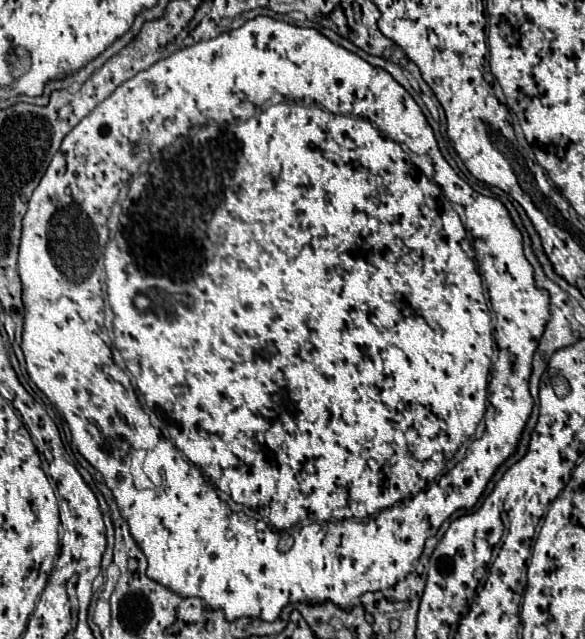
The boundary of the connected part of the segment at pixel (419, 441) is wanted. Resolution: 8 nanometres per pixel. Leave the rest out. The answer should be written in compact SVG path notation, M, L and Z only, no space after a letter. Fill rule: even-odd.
M256 17L256 19L250 19L250 21L246 21L240 29L222 33L222 35L218 35L218 37L214 37L214 39L208 39L208 41L198 41L196 45L184 47L184 49L172 53L170 57L166 57L166 59L154 63L150 69L140 71L136 77L132 77L132 79L128 79L126 83L122 83L108 99L104 99L88 117L84 117L84 119L64 137L64 141L62 141L58 153L56 153L54 159L50 161L50 165L48 165L48 169L46 169L46 173L44 173L40 185L34 189L34 193L32 193L32 197L30 197L30 201L28 201L28 211L26 211L26 215L24 215L24 225L22 225L22 241L20 241L19 245L18 272L22 283L24 311L26 311L26 315L24 315L24 335L22 335L21 343L22 353L24 353L24 359L26 359L26 371L28 371L30 379L38 385L38 389L40 389L40 391L56 405L56 409L64 415L64 419L66 419L66 423L68 423L68 427L70 427L70 433L74 433L74 445L78 447L80 455L82 455L96 471L102 473L102 477L104 477L108 489L112 491L112 495L114 495L114 499L116 499L116 503L118 503L120 515L126 519L126 523L128 523L128 527L130 527L130 533L132 533L134 541L138 543L138 547L142 549L142 553L144 553L146 559L148 559L148 577L154 579L154 581L158 581L160 585L168 587L170 591L178 593L180 597L200 597L200 599L206 603L208 609L220 609L220 611L224 611L224 615L226 615L228 621L234 621L234 619L240 619L240 617L252 617L252 619L262 619L262 621L270 621L270 623L272 623L272 621L276 621L276 619L280 617L280 611L282 611L288 603L318 605L318 603L330 601L330 603L334 603L336 607L340 607L340 609L344 609L344 611L350 611L350 609L354 609L354 607L360 605L360 597L362 597L366 591L382 591L382 589L388 589L388 587L396 585L398 581L402 581L408 573L412 573L414 561L422 555L422 549L424 549L426 539L428 539L430 535L436 535L436 531L440 529L440 525L442 525L454 511L458 511L458 509L462 509L462 507L464 507L464 509L472 509L472 507L476 505L478 497L482 495L484 487L488 485L488 481L490 481L492 475L496 473L496 469L516 451L516 445L518 445L518 441L520 441L520 435L522 435L522 431L524 431L524 427L526 427L526 421L528 421L528 417L530 417L530 413L532 413L532 407L534 407L534 401L532 401L532 395L530 395L530 389L528 389L528 381L530 381L530 373L532 373L532 357L534 357L534 351L536 351L536 347L538 347L538 339L542 337L544 327L546 327L546 323L548 323L548 319L550 319L550 311L548 311L550 295L548 295L546 289L538 289L538 287L536 287L534 269L532 269L532 265L528 263L528 259L524 257L522 233L518 231L518 227L516 227L514 221L510 219L508 209L506 209L498 199L478 195L466 181L462 181L462 179L456 175L456 171L454 171L454 169L448 165L448 161L442 157L442 153L440 153L440 149L438 149L438 143L436 143L436 139L434 139L434 131L432 131L432 127L428 125L428 121L426 121L422 109L418 107L418 103L412 99L412 95L410 95L400 83L396 83L394 77L392 77L390 73L386 73L384 69L372 67L370 63L366 63L364 59L360 59L360 57L354 55L352 51L346 51L344 47L340 47L340 45L332 43L330 39L326 39L326 37L324 37L322 33L318 33L316 29L294 27L294 25L290 25L290 23L276 21L276 19L270 19L270 17ZM276 95L280 95L282 101L280 101L280 103L274 103L274 105L266 107L266 109L262 109L266 101L276 101L276 99L274 99ZM328 111L350 111L350 115L354 115L354 119L348 117L348 115L338 115L338 113L328 113ZM401 145L405 145L409 150L412 149L414 153L418 153L416 155L428 155L428 157L432 157L434 169L436 169L436 177L434 177L436 183L432 183L432 181L410 161L408 153L402 149ZM124 185L126 185L126 197L120 201L122 213L120 213L120 219L118 219L116 233L114 233L114 237L110 237L110 241L108 241L106 215L110 215L112 203L116 201L116 197L118 197L118 193L120 193L120 189L122 189ZM444 195L446 195L452 203L450 203ZM453 205L462 205L462 207L466 209L466 211L464 211L464 213L466 213L466 227L465 221L463 222L461 220L459 214L454 210ZM471 236L476 237L476 239L474 239L476 261L478 261L478 265L480 265L480 273L482 273L482 279L484 279L484 283L486 283L486 291L488 291L492 309L494 309L494 313L496 313L496 343L498 343L500 359L498 359L498 363L492 365L490 387L488 387L488 373L490 373L490 359L492 359L492 345L494 345L494 341L492 341L492 323L490 323L490 309L488 309L488 305L486 305L486 297L484 289L482 289L480 275L478 275L478 267L476 267L476 263L474 263L474 249L472 249L472 245L470 245L470 241L468 241L468 239L471 241L473 240ZM104 271L106 271L106 297L108 297L108 301L105 300L104 281L102 275L100 275L100 273L104 273ZM48 307L50 307L50 309L62 309L64 313L50 313L50 315L48 315L48 313L46 313ZM113 339L116 349L120 351L120 355L122 355L122 359L124 359L124 363L126 363L128 373L130 373L130 375L134 377L134 381L136 381L138 393L140 393L142 399L144 399L144 405L146 405L150 411L154 411L154 413L164 421L164 425L166 425L166 429L168 429L168 435L170 435L170 439L174 441L174 444L170 440L160 437L160 435L158 435L158 429L150 425L150 419L148 419L148 415L144 413L144 409L142 409L142 405L140 405L138 393L136 393L134 385L130 383L128 373L122 373L122 369L114 363ZM118 413L122 413L122 415L126 417L126 421L120 421ZM482 417L484 417L484 427L486 427L484 433L482 433L482 437L476 439L476 441L472 441L470 447L468 447L468 451L466 451L464 461L460 461L452 471L448 471L448 463L454 459L454 455L458 453L460 445L462 445L464 441L468 441L468 439L476 433L476 427L478 427L478 423L482 421ZM132 451L144 451L144 453L146 453L146 455L144 455L144 461L142 461L142 471L144 471L144 475L154 483L154 487L158 487L160 491L156 491L156 489L136 489L136 487L134 487L134 483L132 483ZM200 471L210 479L210 483L212 483L218 491L222 491L222 493L226 493L228 497L232 497L232 501L250 507L252 511L256 511L258 515L262 515L264 519L268 519L268 523L258 521L258 519L254 519L254 517L248 517L248 515L244 515L244 513L232 513L230 507L218 497L216 489L206 481L206 477L204 477ZM300 521L322 521L322 523L312 523L312 525L306 525L306 527L300 527L300 529L292 529L290 533L292 533L292 537L294 537L294 545L292 545L292 549L290 549L288 553L280 553L278 547L276 547L278 541L280 541L280 531L286 531L286 529L294 527L294 525L300 523Z

